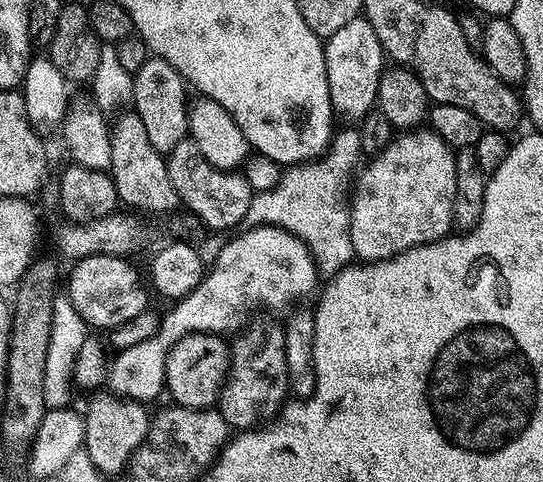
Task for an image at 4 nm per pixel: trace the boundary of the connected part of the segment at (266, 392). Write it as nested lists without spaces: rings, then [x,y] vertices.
[[[278,324],[251,330],[242,332],[236,338],[238,341],[232,342],[229,379],[219,402],[219,412],[233,431],[253,431],[268,426],[285,408],[290,396],[284,328]]]

